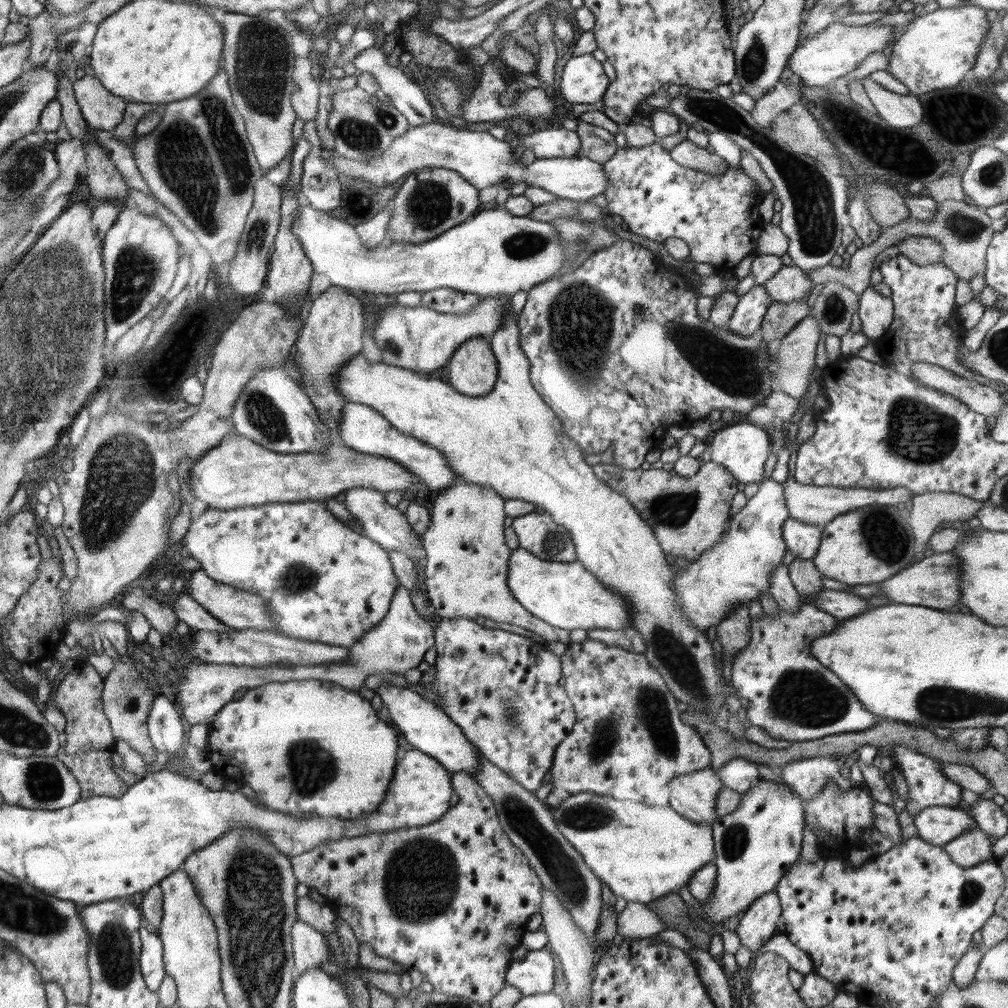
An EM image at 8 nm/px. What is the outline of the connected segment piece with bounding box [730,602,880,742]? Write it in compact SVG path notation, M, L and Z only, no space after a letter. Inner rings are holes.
M803 602L795 613L780 609L776 618L764 612L761 617L760 620L751 618L752 636L748 644L733 656L731 662L730 684L736 688L745 703L747 723L763 728L772 738L802 742L830 734L864 730L880 720L880 716L868 712L840 678L829 668L822 666L810 652L812 639L828 636L834 630L836 620L830 614Z

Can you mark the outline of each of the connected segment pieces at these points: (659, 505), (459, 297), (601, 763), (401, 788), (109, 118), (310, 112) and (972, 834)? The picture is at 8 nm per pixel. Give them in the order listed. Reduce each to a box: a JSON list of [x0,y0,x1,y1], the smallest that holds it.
[[593,461,741,561],[420,288,480,314],[549,639,711,806],[326,749,453,841],[73,74,128,131],[291,58,319,122],[943,826,995,867]]

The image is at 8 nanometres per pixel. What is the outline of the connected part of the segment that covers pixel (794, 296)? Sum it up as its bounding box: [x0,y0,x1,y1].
[763,264,815,303]

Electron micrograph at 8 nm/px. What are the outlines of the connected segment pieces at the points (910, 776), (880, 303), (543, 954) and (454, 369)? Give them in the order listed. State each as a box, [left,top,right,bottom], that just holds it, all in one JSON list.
[[896,745,963,816],[858,286,893,345],[505,949,556,995],[446,337,498,394]]

